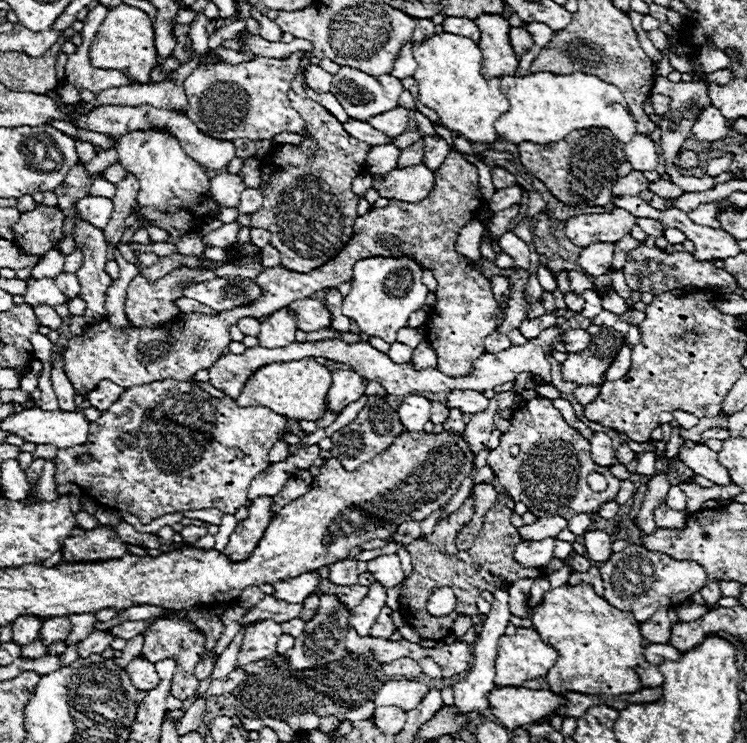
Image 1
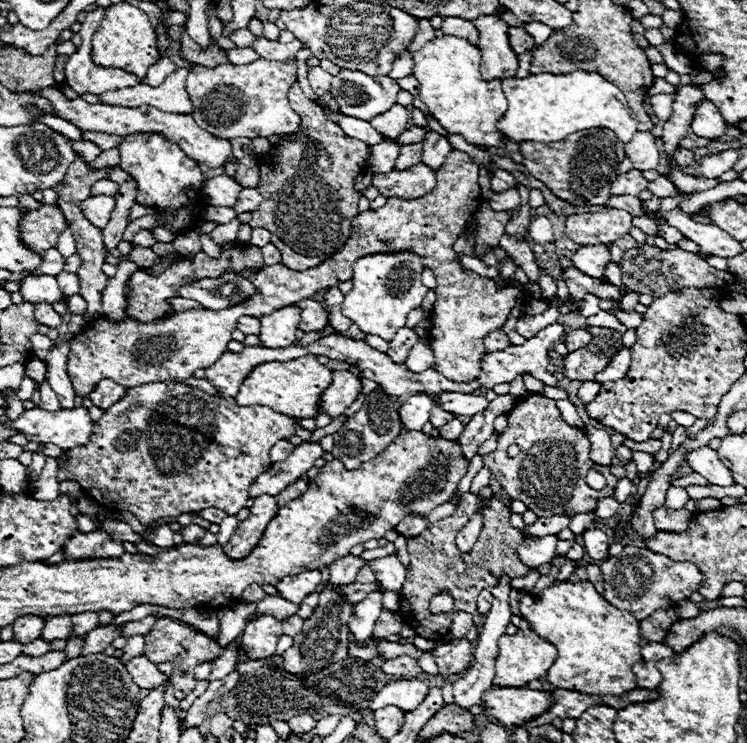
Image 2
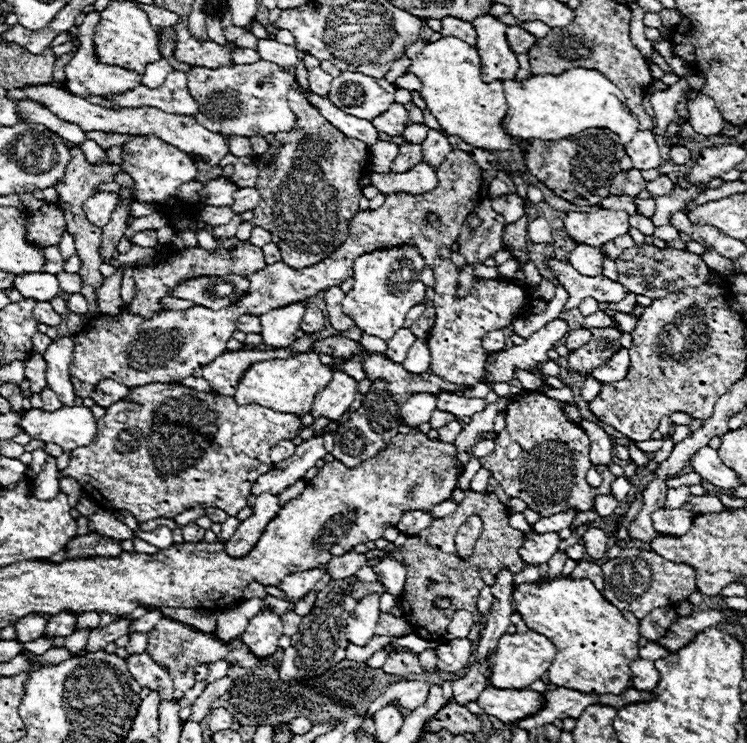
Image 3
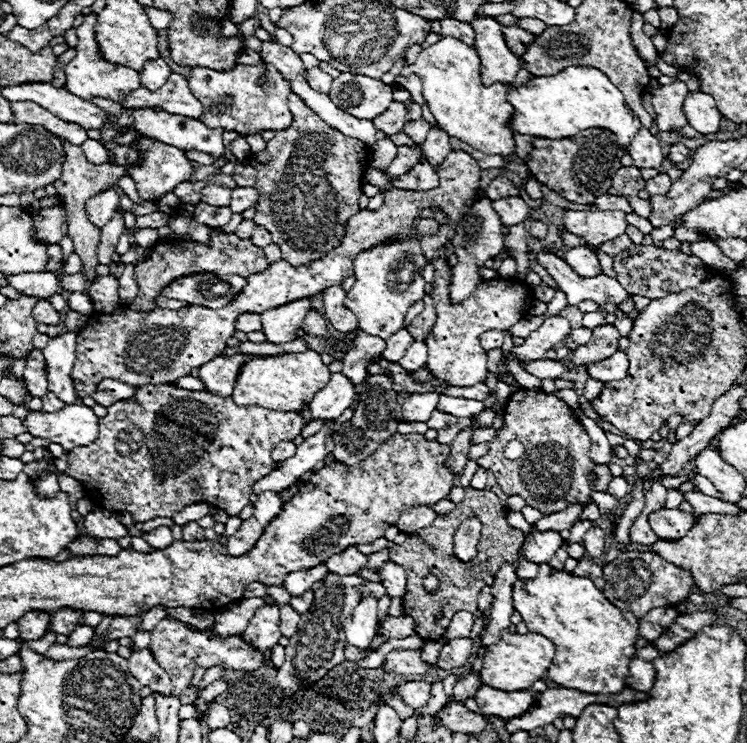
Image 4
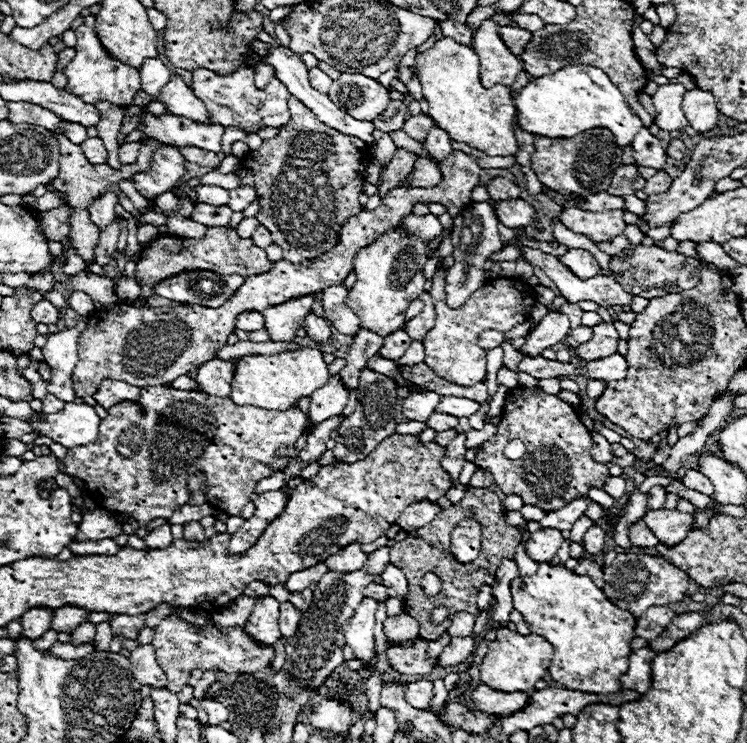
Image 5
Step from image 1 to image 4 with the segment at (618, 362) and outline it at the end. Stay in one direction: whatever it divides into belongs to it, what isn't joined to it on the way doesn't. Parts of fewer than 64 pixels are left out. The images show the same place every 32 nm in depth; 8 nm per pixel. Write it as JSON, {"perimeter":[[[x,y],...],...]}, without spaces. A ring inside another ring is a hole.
{"perimeter":[[[620,350],[618,354],[614,354],[612,358],[608,358],[606,362],[602,362],[598,366],[590,366],[588,374],[592,378],[602,380],[602,382],[614,382],[614,380],[624,378],[626,370],[628,370],[628,356],[626,356],[626,352]]]}

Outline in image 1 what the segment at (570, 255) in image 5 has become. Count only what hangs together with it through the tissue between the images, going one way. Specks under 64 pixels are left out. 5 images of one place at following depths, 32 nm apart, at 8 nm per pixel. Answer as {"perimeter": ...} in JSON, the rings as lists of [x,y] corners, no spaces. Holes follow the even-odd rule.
{"perimeter":[[[598,242],[594,246],[588,246],[578,254],[578,266],[582,266],[592,276],[606,274],[608,268],[612,266],[614,250],[616,250],[614,242]]]}

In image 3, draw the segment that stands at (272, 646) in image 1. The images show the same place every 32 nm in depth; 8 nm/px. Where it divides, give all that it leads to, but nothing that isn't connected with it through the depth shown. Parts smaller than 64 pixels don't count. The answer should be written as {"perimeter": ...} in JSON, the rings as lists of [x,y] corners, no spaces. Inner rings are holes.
{"perimeter":[[[258,612],[246,626],[246,632],[240,640],[248,646],[248,650],[258,656],[266,658],[276,652],[278,638],[282,636],[282,622],[274,612]]]}

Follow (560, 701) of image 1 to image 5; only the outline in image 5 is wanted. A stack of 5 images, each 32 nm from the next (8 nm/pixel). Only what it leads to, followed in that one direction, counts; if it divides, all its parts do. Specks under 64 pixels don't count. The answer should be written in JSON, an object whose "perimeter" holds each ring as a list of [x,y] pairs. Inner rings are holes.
{"perimeter":[[[480,684],[474,690],[472,700],[476,704],[476,710],[504,718],[504,716],[512,716],[512,714],[524,710],[530,702],[530,694],[526,694],[526,692],[504,694],[504,692],[498,692],[486,684]]]}

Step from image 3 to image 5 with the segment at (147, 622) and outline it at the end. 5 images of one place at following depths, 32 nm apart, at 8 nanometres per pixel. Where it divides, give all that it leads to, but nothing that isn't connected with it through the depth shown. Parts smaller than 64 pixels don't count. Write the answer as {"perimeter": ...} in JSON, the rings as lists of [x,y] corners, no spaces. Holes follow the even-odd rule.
{"perimeter":[[[158,604],[158,606],[152,608],[150,612],[146,612],[148,616],[146,616],[146,624],[144,624],[144,626],[146,626],[146,628],[154,628],[160,620],[164,620],[166,616],[170,616],[172,610],[174,610],[174,608],[170,608],[168,604]]]}

